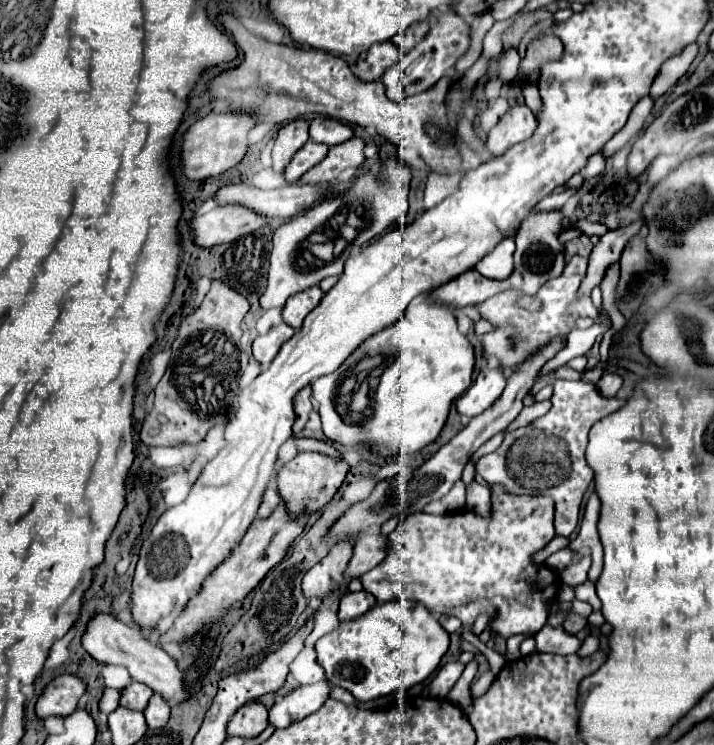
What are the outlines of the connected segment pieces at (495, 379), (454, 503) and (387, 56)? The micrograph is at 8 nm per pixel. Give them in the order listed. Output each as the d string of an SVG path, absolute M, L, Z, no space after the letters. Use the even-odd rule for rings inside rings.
M482 369L474 383L456 399L456 411L458 415L476 417L484 413L488 407L494 405L496 397L502 395L506 387L502 369Z
M458 481L454 485L454 489L438 499L438 501L432 501L430 505L424 507L426 513L434 513L434 515L442 515L442 513L454 513L454 511L462 511L466 507L466 489L464 489L464 483Z
M382 41L372 45L364 57L358 59L360 79L376 81L388 67L392 67L400 59L400 51L396 49L394 41Z

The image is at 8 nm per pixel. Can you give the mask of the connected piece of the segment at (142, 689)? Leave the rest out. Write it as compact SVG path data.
M132 681L128 687L124 687L124 691L122 691L122 699L120 699L120 705L126 707L126 709L144 711L152 695L154 695L154 691L148 689L148 685L142 685L142 683Z

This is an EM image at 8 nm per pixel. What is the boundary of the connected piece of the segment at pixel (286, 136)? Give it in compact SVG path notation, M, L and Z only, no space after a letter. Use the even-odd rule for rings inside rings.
M294 119L286 123L276 137L274 149L272 149L272 169L276 173L284 173L288 163L292 161L294 153L308 141L308 121L306 119Z

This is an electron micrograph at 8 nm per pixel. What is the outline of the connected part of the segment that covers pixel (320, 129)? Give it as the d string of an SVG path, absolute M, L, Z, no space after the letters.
M316 115L310 121L310 139L318 141L318 143L326 143L328 147L344 143L352 135L354 135L352 127L346 125L346 123L342 123L342 121L338 121L338 119Z

